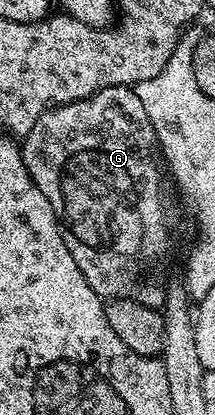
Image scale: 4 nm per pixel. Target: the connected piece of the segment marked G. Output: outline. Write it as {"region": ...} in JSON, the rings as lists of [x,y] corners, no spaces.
{"region":[[[111,86],[99,90],[82,100],[70,104],[58,104],[50,107],[31,126],[31,130],[23,138],[21,144],[21,157],[43,198],[51,202],[51,210],[55,210],[57,221],[61,224],[63,242],[67,242],[67,250],[71,250],[71,258],[75,258],[75,266],[83,270],[83,278],[97,291],[98,296],[109,300],[130,300],[139,302],[148,308],[160,309],[165,302],[166,285],[161,285],[165,280],[165,259],[169,256],[169,232],[165,229],[163,216],[163,200],[161,198],[161,168],[153,159],[159,156],[159,143],[153,131],[153,124],[144,110],[144,102],[137,97],[132,87]]]}

